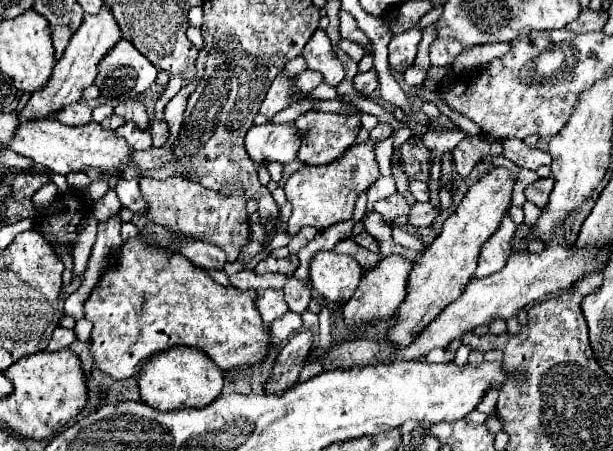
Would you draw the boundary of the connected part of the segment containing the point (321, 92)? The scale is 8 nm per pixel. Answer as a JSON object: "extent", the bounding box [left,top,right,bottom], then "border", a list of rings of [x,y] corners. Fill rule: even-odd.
{"extent":[308,82,344,99],"border":[[[324,82],[308,95],[319,99],[335,99],[336,97],[344,98],[344,95],[340,95],[335,87],[332,87]]]}

